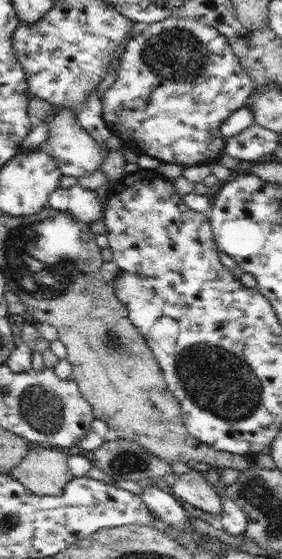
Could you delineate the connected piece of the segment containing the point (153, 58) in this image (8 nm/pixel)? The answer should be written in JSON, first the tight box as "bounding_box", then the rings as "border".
{"bounding_box":[102,18,253,167],"border":[[[169,18],[163,22],[149,23],[142,26],[142,32],[124,42],[125,50],[121,55],[118,75],[115,82],[102,94],[102,116],[105,120],[105,125],[112,131],[114,135],[119,137],[122,145],[129,150],[136,152],[138,155],[152,155],[155,159],[159,159],[163,163],[176,163],[184,167],[191,165],[210,165],[217,161],[224,153],[225,137],[221,134],[219,127],[227,117],[240,107],[247,105],[249,94],[253,92],[253,80],[249,78],[246,71],[243,71],[240,59],[233,53],[233,49],[229,45],[223,49],[225,43],[211,43],[219,37],[220,33],[215,27],[207,26],[200,20],[183,20]]]}

